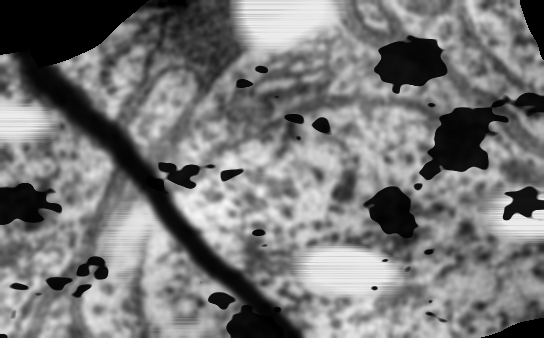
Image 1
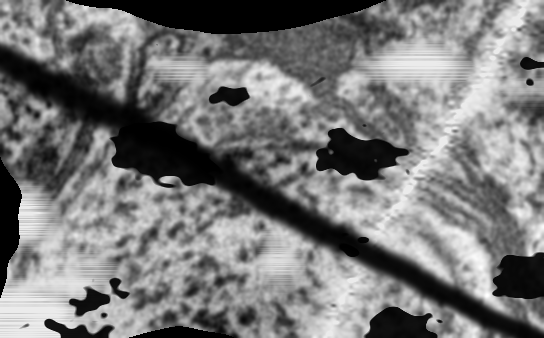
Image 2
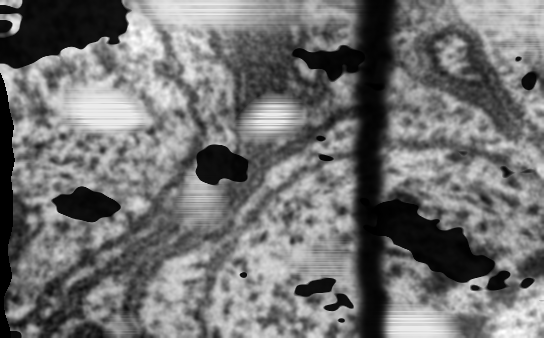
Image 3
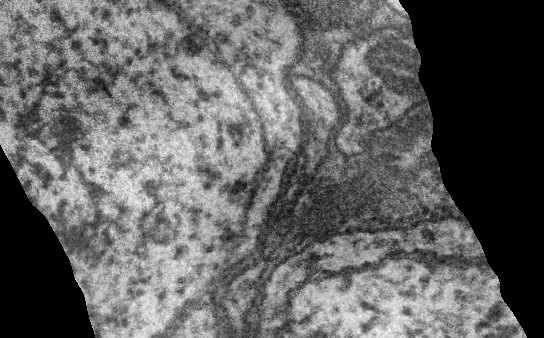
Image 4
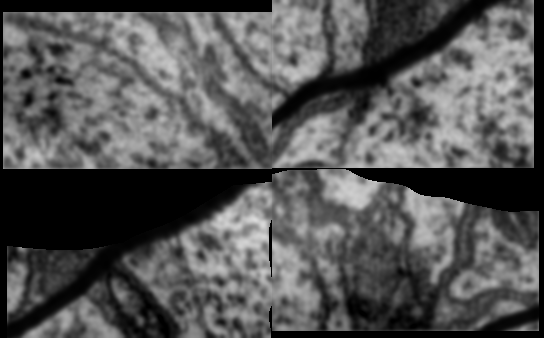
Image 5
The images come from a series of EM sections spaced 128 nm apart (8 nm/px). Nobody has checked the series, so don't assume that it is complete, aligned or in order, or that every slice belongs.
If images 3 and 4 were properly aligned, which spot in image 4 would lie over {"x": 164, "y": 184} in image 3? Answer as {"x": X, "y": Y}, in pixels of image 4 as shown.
{"x": 304, "y": 319}

